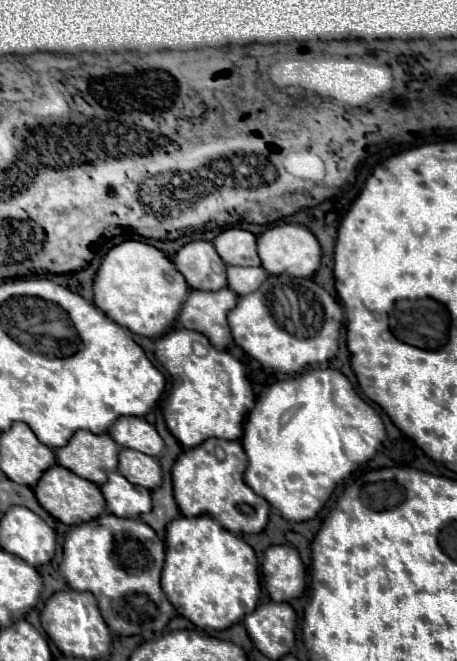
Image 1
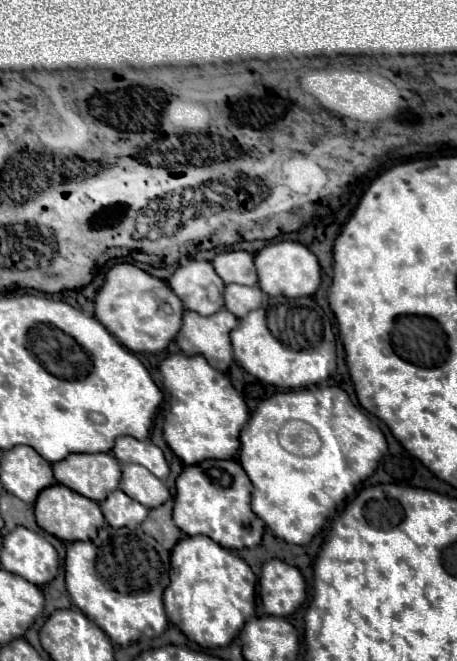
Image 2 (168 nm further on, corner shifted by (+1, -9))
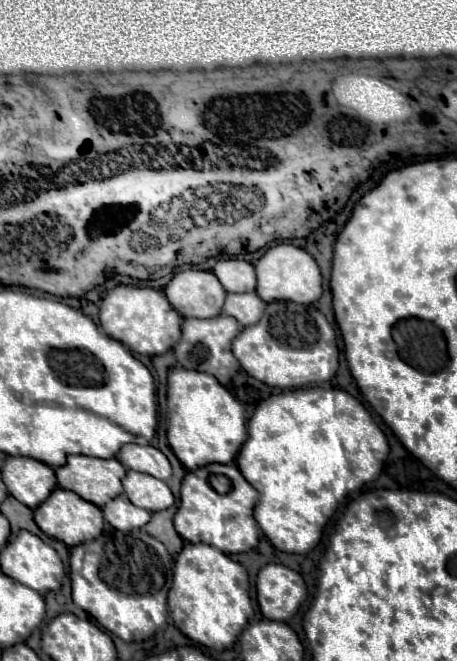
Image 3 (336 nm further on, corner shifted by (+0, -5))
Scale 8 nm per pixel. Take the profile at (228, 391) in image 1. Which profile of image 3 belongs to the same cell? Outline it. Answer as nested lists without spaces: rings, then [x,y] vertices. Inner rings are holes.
[[[172,368],[168,374],[167,406],[168,444],[186,470],[196,470],[214,462],[234,462],[238,448],[247,438],[244,405],[218,384],[214,376]]]

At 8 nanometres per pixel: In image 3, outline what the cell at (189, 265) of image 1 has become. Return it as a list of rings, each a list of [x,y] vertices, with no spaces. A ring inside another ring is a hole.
[[[182,270],[164,288],[172,308],[184,318],[214,318],[222,312],[226,292],[212,272]]]

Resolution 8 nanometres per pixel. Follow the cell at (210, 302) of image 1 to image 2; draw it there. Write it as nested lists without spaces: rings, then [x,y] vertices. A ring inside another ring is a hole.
[[[221,308],[211,316],[185,310],[183,326],[177,334],[177,346],[185,354],[203,354],[213,368],[227,372],[233,360],[229,332],[235,326],[237,318],[227,308]]]

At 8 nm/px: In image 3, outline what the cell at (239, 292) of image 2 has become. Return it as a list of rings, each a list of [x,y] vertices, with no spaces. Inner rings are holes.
[[[250,292],[250,294],[226,294],[222,310],[226,316],[236,318],[240,326],[252,326],[258,324],[264,308],[266,304],[258,298],[258,294]]]

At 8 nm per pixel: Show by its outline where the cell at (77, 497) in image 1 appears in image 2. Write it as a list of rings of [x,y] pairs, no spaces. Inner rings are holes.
[[[51,484],[49,488],[45,488],[37,500],[35,500],[35,516],[37,516],[37,524],[65,540],[65,542],[73,542],[73,540],[95,540],[97,538],[97,530],[103,526],[103,514],[101,514],[101,508],[97,502],[77,494],[75,490],[63,486],[63,484]]]

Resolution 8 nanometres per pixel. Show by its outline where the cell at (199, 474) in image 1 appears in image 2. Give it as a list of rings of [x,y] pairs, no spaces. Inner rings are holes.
[[[203,460],[203,462],[199,462],[199,464],[195,464],[195,466],[187,466],[181,474],[179,474],[179,478],[177,478],[177,494],[175,494],[175,508],[173,508],[173,520],[175,520],[175,524],[181,528],[181,532],[183,534],[187,534],[187,536],[197,536],[197,534],[205,534],[205,536],[209,536],[211,540],[215,540],[217,544],[221,544],[223,548],[227,548],[227,550],[241,550],[241,548],[253,548],[253,546],[257,546],[259,542],[261,542],[261,536],[263,536],[263,530],[265,530],[265,522],[251,510],[251,506],[249,506],[249,500],[251,500],[251,490],[253,490],[253,484],[251,484],[251,480],[249,480],[249,476],[245,476],[245,470],[241,468],[241,464],[237,462],[237,460]]]

